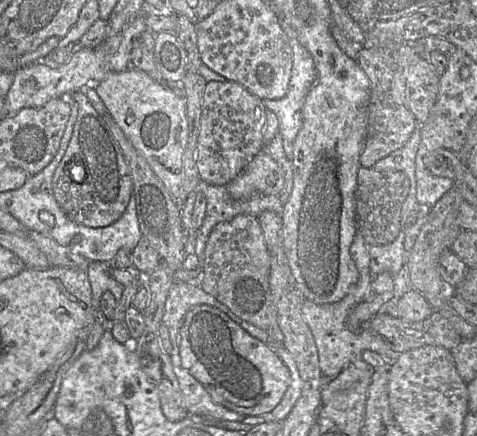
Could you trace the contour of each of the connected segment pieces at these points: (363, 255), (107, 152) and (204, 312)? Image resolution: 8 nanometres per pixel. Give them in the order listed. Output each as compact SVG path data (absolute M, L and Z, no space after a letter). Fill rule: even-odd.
M358 232L350 246L350 255L359 272L359 280L355 287L338 302L316 304L312 301L305 301L301 308L303 319L311 329L316 343L321 373L327 380L334 379L352 362L362 360L362 353L365 350L372 350L380 354L388 363L391 363L399 355L395 354L382 338L374 334L368 325L355 332L347 326L347 317L350 311L364 301L372 281L368 245Z
M78 90L72 93L78 105L78 117L72 138L53 175L53 192L67 217L86 227L102 228L116 222L124 213L131 195L133 181L129 165L103 116L89 101L87 95ZM74 161L80 161L85 169L85 180L76 183L69 176Z
M210 305L195 306L184 316L179 352L183 368L204 386L216 403L246 416L271 412L290 384L289 368L276 352Z

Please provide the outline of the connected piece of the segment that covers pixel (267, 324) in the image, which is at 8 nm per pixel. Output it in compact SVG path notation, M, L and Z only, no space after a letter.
M239 214L230 221L217 224L206 242L202 262L200 287L239 318L268 332L282 343L283 334L269 284L272 257L258 218Z

